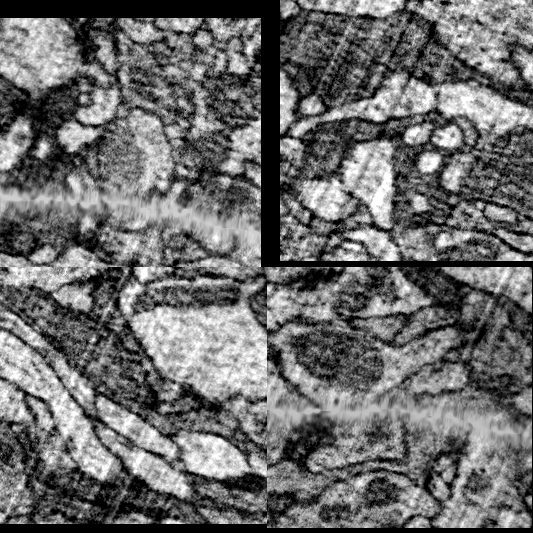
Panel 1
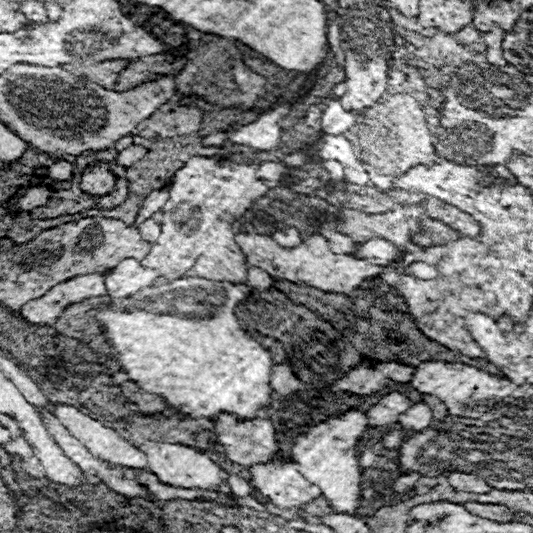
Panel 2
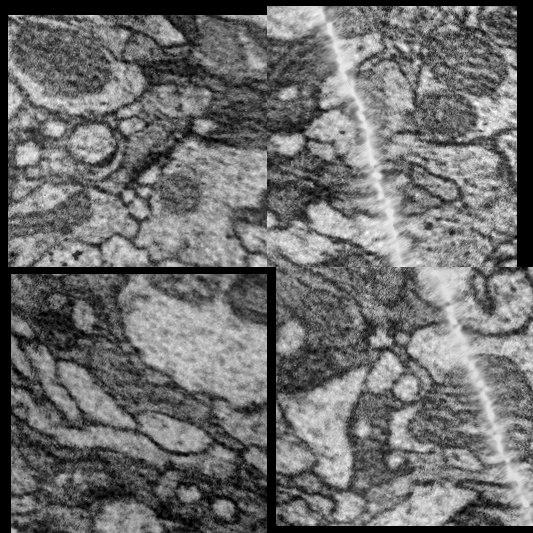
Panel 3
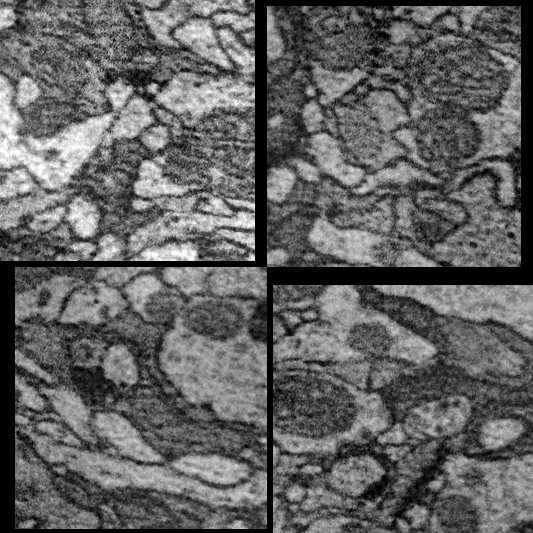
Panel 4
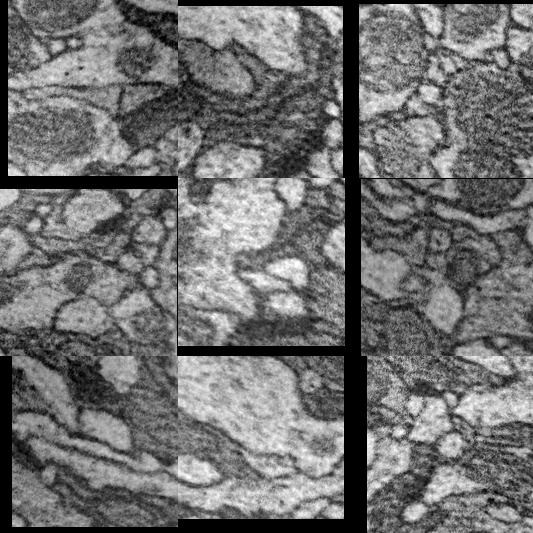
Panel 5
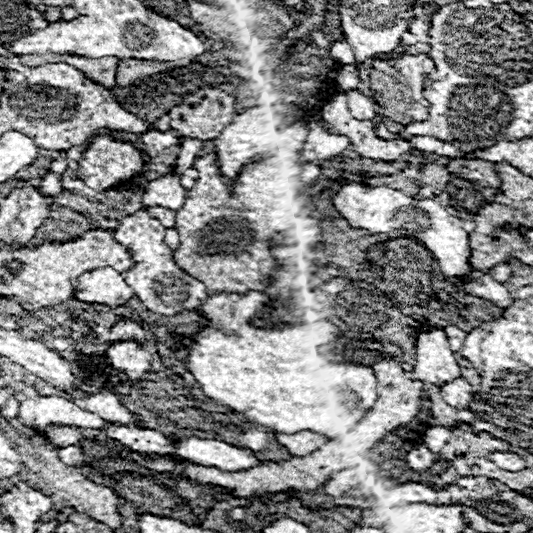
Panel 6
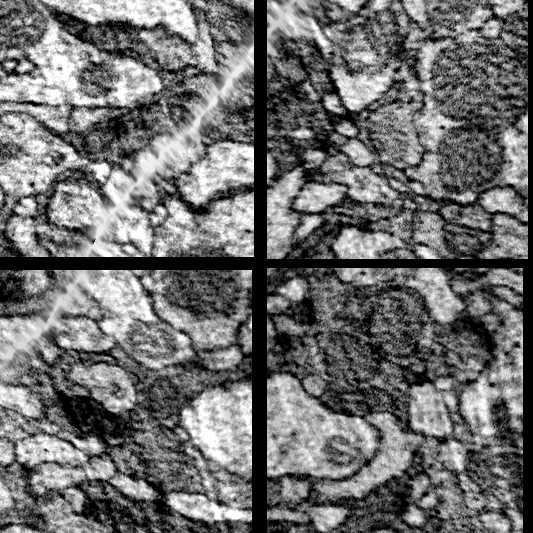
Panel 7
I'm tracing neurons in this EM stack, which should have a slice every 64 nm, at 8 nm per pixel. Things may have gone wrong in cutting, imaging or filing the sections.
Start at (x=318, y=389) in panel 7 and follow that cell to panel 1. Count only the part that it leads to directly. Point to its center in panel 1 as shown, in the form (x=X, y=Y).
(x=313, y=105)

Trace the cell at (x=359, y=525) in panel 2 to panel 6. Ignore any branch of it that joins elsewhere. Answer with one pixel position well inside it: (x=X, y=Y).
(x=405, y=493)

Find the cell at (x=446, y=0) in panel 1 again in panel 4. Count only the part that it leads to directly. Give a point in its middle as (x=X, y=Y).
(x=481, y=256)

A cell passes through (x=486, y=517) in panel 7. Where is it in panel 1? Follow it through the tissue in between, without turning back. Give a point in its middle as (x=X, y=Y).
(x=495, y=214)

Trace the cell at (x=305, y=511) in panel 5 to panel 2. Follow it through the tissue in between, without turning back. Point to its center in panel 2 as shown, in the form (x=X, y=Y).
(x=281, y=484)

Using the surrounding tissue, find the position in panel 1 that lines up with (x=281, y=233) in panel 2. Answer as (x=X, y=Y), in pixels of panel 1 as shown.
(x=36, y=253)

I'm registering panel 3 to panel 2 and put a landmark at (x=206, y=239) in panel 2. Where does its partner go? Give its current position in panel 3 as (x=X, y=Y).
(x=199, y=219)

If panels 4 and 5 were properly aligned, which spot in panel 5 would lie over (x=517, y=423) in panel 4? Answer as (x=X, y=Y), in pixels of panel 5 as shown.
(x=245, y=155)

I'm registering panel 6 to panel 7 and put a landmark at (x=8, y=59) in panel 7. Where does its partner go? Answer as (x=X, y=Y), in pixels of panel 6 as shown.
(x=54, y=8)

